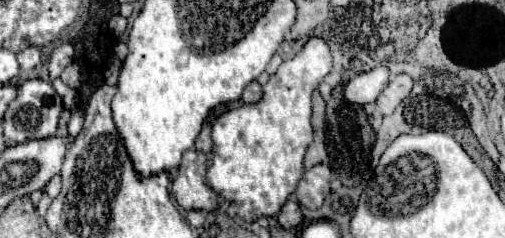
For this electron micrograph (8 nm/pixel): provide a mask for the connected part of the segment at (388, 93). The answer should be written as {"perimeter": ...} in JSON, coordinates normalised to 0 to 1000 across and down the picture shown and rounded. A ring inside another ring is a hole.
{"perimeter":[[[782,315],[774,324],[770,357],[754,382],[754,399],[743,424],[743,458],[754,483],[774,483],[782,466],[782,450],[814,391],[818,366],[818,332],[810,315]]]}

